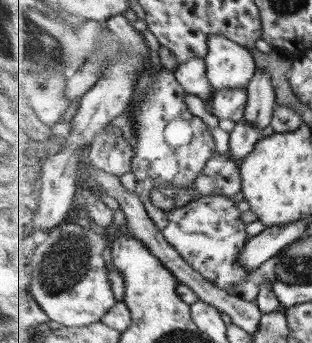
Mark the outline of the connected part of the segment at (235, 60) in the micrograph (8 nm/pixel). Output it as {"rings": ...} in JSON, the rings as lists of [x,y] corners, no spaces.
{"rings":[[[223,34],[212,35],[205,58],[208,79],[215,90],[247,87],[258,69],[254,56],[239,42]]]}

